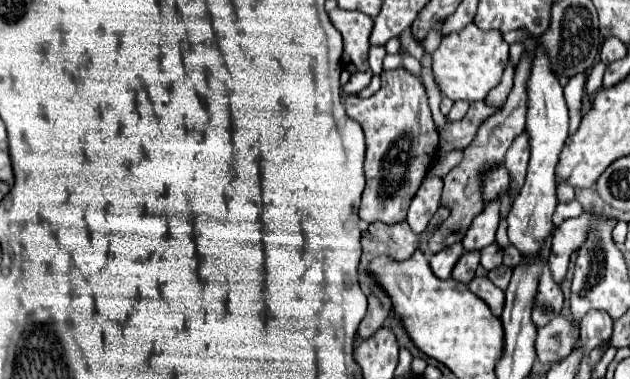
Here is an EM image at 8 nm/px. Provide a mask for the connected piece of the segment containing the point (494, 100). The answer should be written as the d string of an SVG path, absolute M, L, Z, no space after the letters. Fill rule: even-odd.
M508 63L508 67L504 69L504 75L502 75L502 83L500 83L498 87L494 87L494 89L486 95L484 103L486 103L486 105L492 105L492 107L502 105L502 103L506 101L510 89L512 89L512 77L514 77L514 67L512 67L512 63Z

